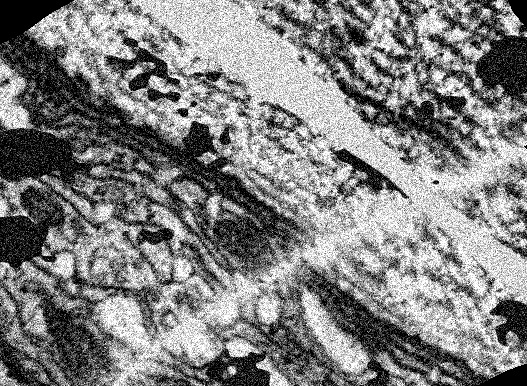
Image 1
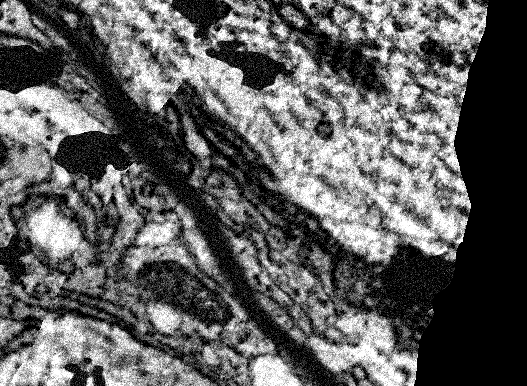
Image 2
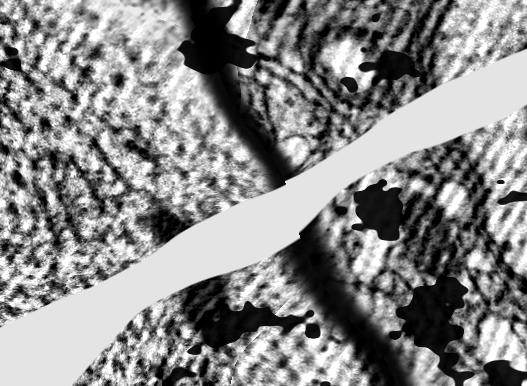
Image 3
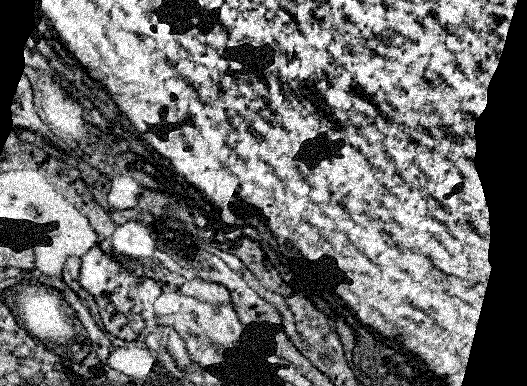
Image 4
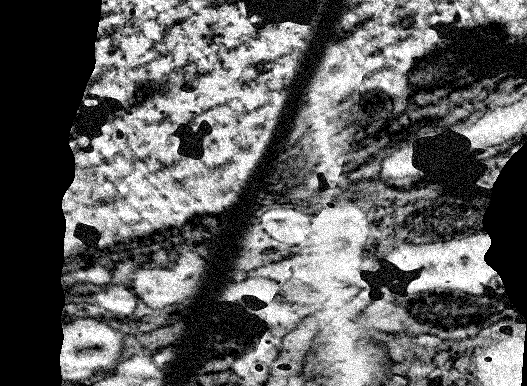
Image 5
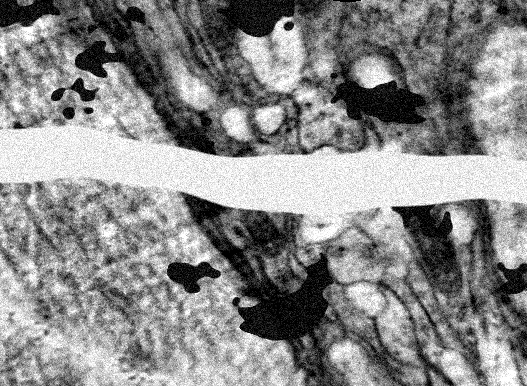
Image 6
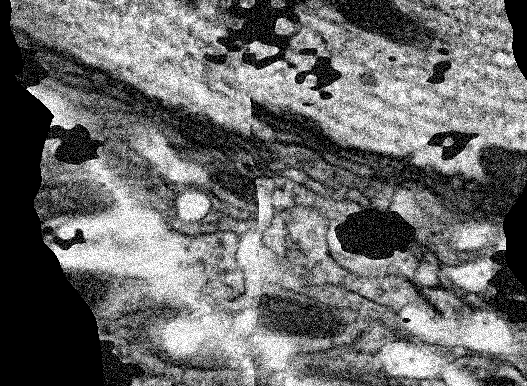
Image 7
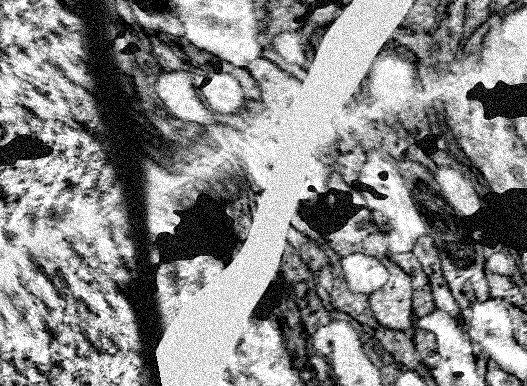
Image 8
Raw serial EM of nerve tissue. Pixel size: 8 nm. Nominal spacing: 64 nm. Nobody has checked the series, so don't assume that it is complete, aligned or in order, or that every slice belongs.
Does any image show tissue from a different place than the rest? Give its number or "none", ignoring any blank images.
none

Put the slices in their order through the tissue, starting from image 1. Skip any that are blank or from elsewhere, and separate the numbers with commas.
1, 4, 2, 7, 6, 8, 3, 5

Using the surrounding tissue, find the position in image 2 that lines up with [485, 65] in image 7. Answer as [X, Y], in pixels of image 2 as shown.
[438, 161]

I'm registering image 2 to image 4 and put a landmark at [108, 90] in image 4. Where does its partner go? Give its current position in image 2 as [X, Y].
[79, 22]

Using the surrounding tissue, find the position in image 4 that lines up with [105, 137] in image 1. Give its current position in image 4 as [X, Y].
[324, 317]

